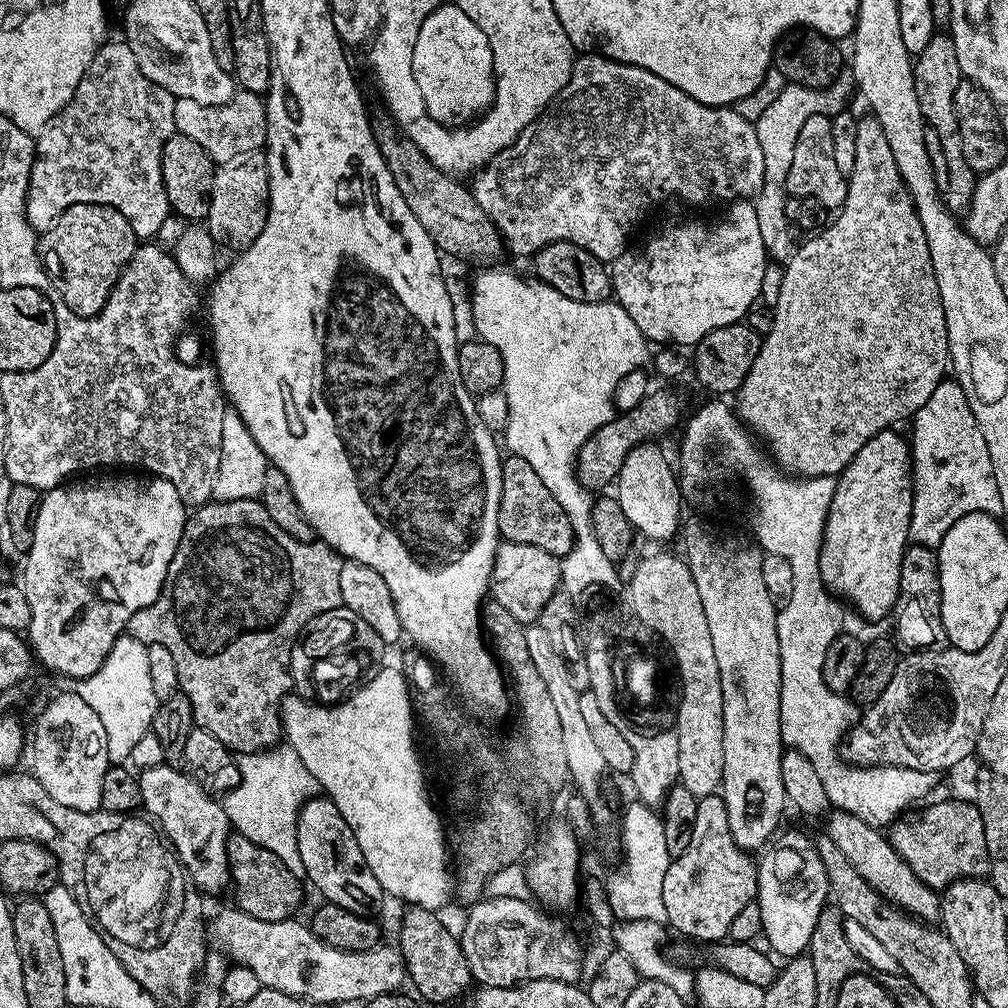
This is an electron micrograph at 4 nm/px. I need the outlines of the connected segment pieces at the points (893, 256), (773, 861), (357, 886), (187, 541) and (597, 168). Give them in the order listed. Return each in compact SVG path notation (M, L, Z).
M860 118L856 121L858 139L854 150L854 170L851 176L847 177L848 196L844 199L844 205L835 213L834 219L823 232L809 235L805 239L808 241L801 248L799 245L783 265L784 277L778 302L772 312L772 329L768 336L761 339L758 358L754 358L754 366L750 366L750 374L746 374L738 393L740 399L738 415L741 421L747 425L753 437L761 441L764 439L768 443L767 451L771 459L785 473L797 478L839 477L844 467L856 457L858 450L866 446L866 442L875 440L879 432L889 431L899 420L911 421L916 412L922 410L922 406L926 406L930 394L938 390L950 368L946 314L942 310L938 278L934 278L934 266L930 262L930 246L926 242L926 234L912 204L908 186L898 170L898 162L894 162L894 150L890 150L890 142L886 142L882 126L875 118L867 119Z
M783 832L771 841L770 847L763 853L765 856L759 857L754 903L762 910L763 933L766 938L770 938L772 952L777 957L791 958L808 952L810 934L814 934L814 922L818 922L818 914L822 914L822 910L829 903L830 893L826 866L822 866L822 858L818 854L813 837L803 836L800 832Z
M315 796L304 804L296 823L296 837L298 838L298 852L302 857L305 877L314 884L315 888L324 896L327 903L342 906L343 909L360 915L373 915L380 907L385 893L381 890L381 883L366 863L358 840L346 820L334 806L331 797Z
M259 499L255 500L216 500L197 507L196 512L187 517L184 525L184 533L178 542L178 550L174 550L174 558L170 562L170 570L164 579L162 590L158 598L150 606L138 610L134 618L130 618L126 629L127 635L138 638L143 644L157 644L166 646L170 654L174 654L178 666L179 691L184 693L193 707L193 722L195 727L206 730L218 738L228 747L233 754L246 752L266 752L269 748L275 748L282 740L282 725L280 722L280 707L285 696L293 691L294 683L291 676L292 650L301 639L302 633L309 622L316 615L322 615L324 611L332 611L342 605L342 586L339 584L342 575L342 566L345 561L339 552L319 539L310 542L298 542L290 538L274 526L270 514L266 514L266 506Z
M592 50L587 54L575 57L572 65L572 79L560 91L560 95L549 103L548 107L536 117L536 121L527 124L520 132L515 144L501 147L492 159L475 173L476 181L470 184L472 197L486 210L486 214L495 222L501 237L506 241L506 248L516 256L531 257L542 246L550 242L570 242L582 246L594 258L605 262L615 261L625 251L628 235L644 220L644 215L655 204L660 204L664 196L677 196L688 204L716 204L719 200L740 202L745 198L755 197L762 190L766 162L762 162L762 145L758 143L756 125L748 116L736 112L735 107L715 108L709 104L690 98L682 88L670 86L658 74L650 74L650 70L642 70L638 66L623 64L617 60L609 60L599 51Z

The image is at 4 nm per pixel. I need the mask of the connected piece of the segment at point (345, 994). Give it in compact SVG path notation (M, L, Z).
M229 906L213 918L212 924L210 920L210 944L218 951L225 952L239 967L254 970L263 987L301 996L318 1002L321 1006L337 1006L347 1000L367 1002L375 996L387 996L403 989L400 987L406 984L406 969L399 947L381 946L371 952L347 952L322 942L312 933L307 923L299 924L298 921L299 919L293 918L282 922L262 922L262 918L250 918L250 914L241 912L235 906Z

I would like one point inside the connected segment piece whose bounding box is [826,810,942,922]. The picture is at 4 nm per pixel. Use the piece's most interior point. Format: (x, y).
(868, 849)

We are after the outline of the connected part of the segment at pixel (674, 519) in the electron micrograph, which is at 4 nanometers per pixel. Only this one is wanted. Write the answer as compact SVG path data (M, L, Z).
M656 442L640 444L626 454L626 460L614 481L614 497L621 506L622 514L641 537L644 535L652 540L668 540L675 532L677 535L682 524L682 493L677 469L658 445Z

